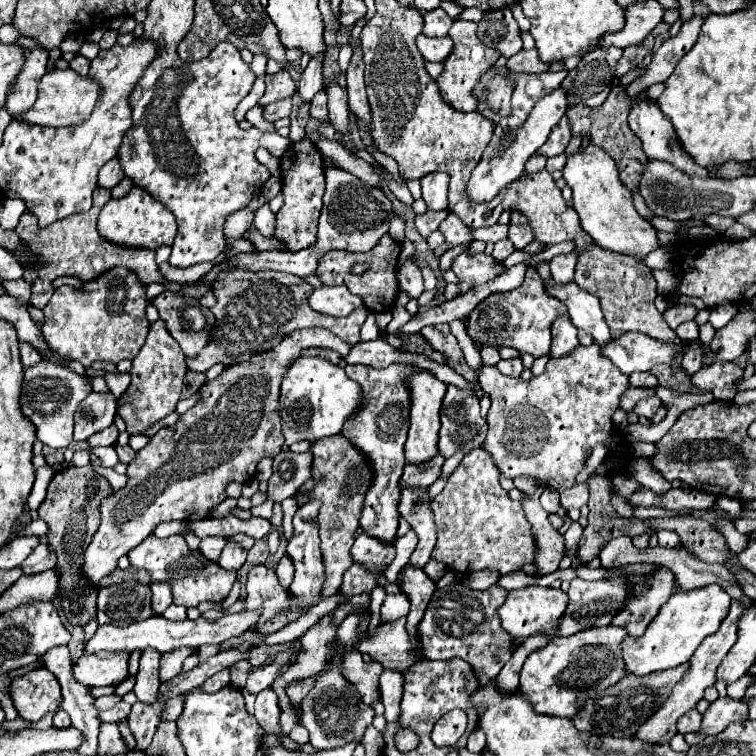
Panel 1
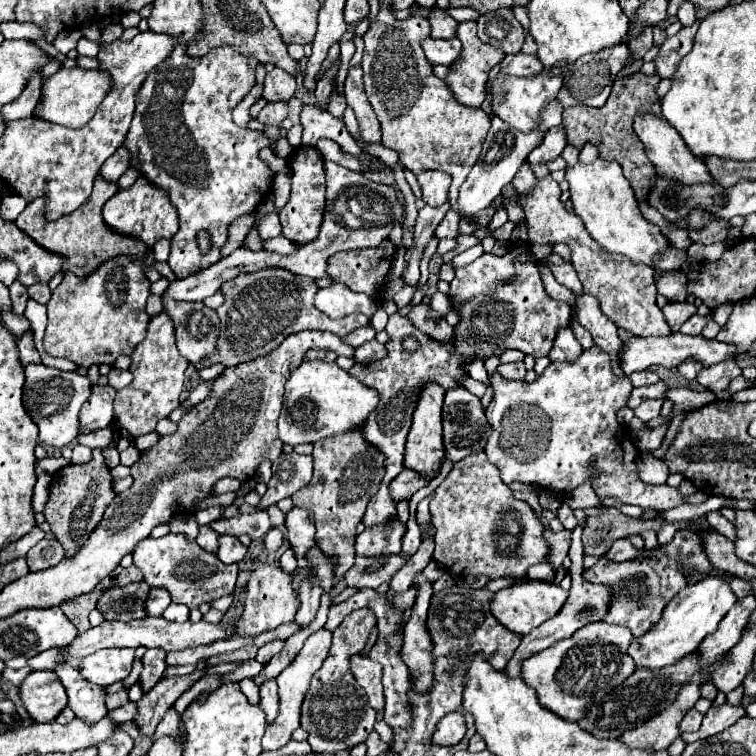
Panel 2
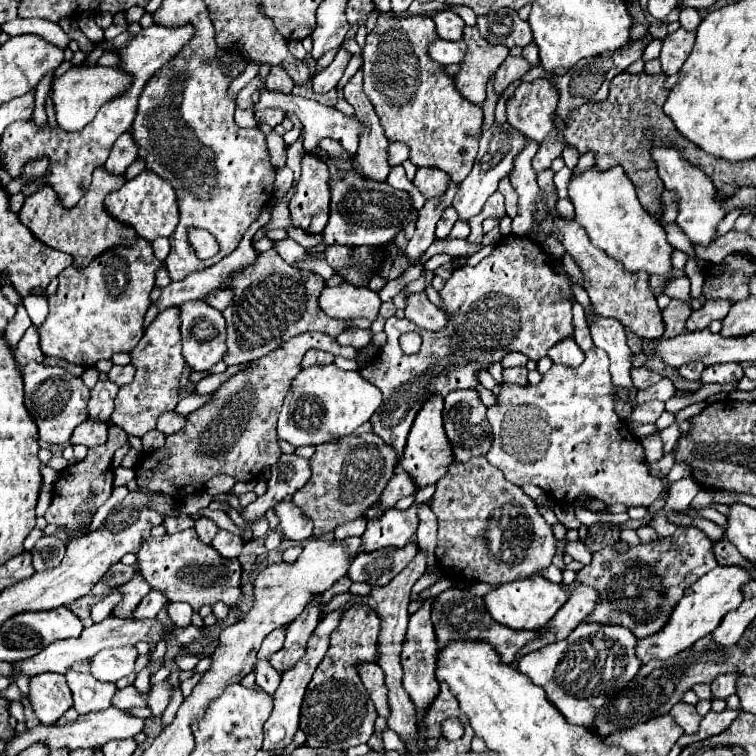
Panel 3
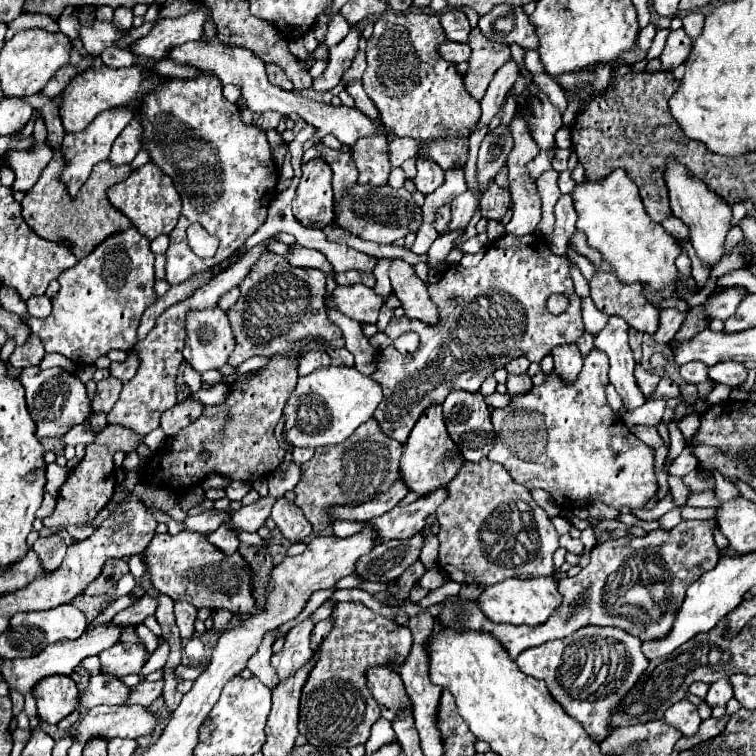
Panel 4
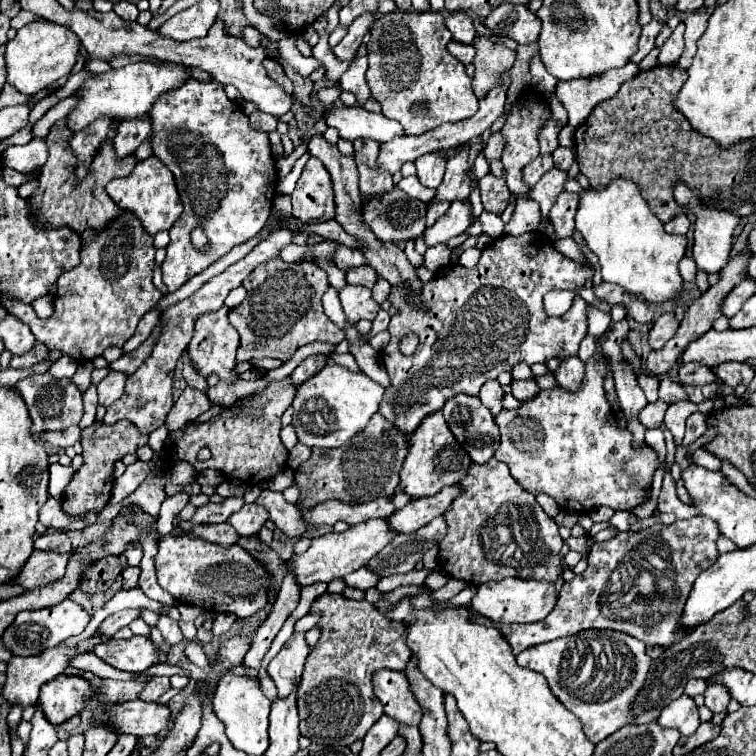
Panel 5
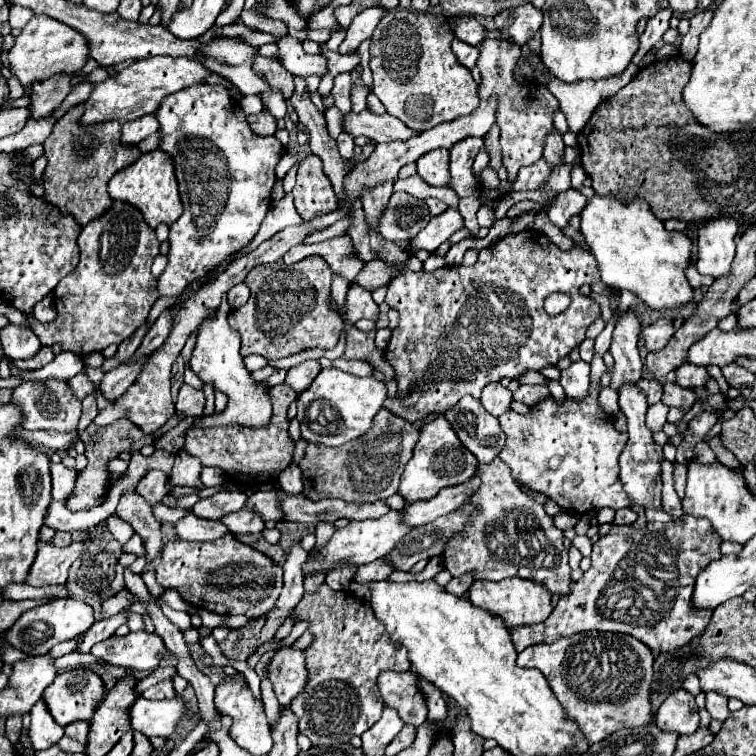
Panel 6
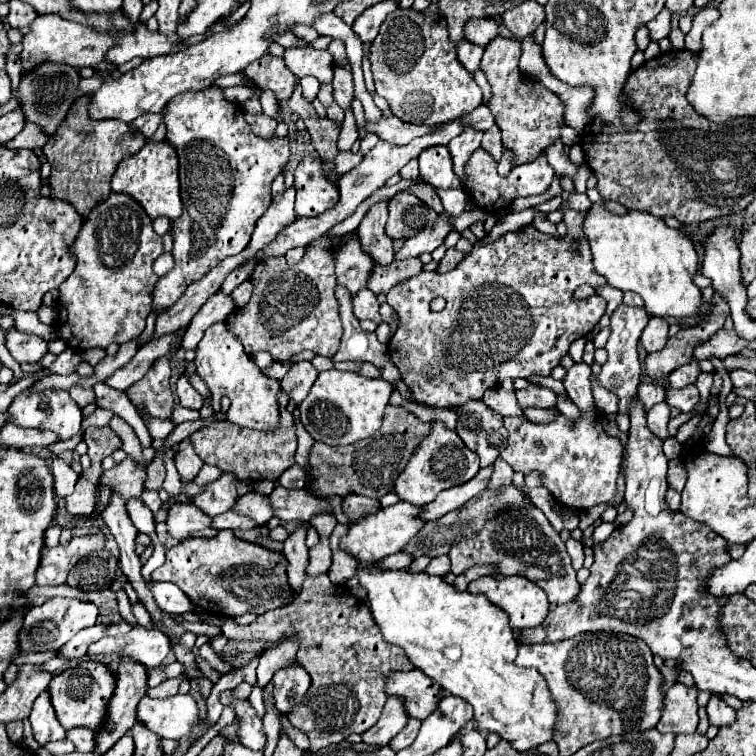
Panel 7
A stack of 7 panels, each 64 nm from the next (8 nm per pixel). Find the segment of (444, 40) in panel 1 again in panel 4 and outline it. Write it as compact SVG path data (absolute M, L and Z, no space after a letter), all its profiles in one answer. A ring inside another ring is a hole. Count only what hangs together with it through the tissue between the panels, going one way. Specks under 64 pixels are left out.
M446 40L438 46L438 52L440 56L446 60L446 62L454 62L458 64L461 62L466 62L468 54L470 54L470 46L467 43L452 42Z

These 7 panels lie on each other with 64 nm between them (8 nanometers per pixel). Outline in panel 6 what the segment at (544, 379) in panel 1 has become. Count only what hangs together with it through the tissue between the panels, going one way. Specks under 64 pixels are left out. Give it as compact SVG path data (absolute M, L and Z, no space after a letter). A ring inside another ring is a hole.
M590 384L582 400L566 398L558 402L548 396L534 404L528 414L508 410L498 416L506 434L506 444L498 458L510 466L518 482L534 492L546 494L568 512L586 514L602 506L614 510L632 506L618 476L618 456L626 446L628 434L614 428L614 416L608 416L598 404L598 392L600 384Z

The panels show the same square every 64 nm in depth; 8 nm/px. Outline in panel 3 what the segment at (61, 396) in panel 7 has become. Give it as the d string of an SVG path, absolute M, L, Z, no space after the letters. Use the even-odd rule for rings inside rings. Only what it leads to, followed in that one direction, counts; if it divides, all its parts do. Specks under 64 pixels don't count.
M30 362L22 370L22 378L24 378L24 404L38 426L40 440L48 444L66 444L76 426L86 420L86 404L90 398L90 390L86 388L86 384L82 382L82 378L68 374L60 366L44 366L38 362Z

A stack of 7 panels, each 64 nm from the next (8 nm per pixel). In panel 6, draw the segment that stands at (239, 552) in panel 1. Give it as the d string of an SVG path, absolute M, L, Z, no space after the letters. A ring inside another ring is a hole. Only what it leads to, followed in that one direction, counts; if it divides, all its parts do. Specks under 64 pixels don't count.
M188 514L186 518L182 518L176 524L176 532L182 540L200 540L200 542L218 540L218 538L230 534L230 530L222 522L218 524L212 520L202 520L202 518L196 518L194 514Z

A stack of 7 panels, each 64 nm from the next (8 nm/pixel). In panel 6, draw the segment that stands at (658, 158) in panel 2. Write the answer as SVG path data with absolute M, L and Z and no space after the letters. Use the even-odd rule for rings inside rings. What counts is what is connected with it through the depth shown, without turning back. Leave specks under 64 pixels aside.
M728 216L712 218L698 228L698 250L696 268L700 274L714 278L726 274L736 252L738 222Z

